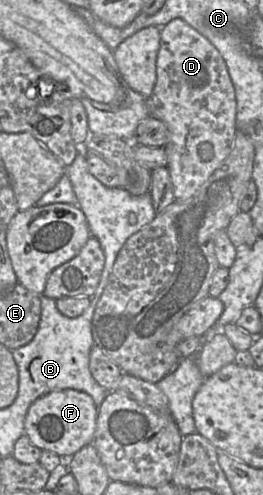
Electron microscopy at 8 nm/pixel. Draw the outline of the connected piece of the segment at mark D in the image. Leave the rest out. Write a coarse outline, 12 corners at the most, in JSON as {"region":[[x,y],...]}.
{"region":[[186,21],[160,30],[149,113],[175,201],[232,150],[235,89]]}

